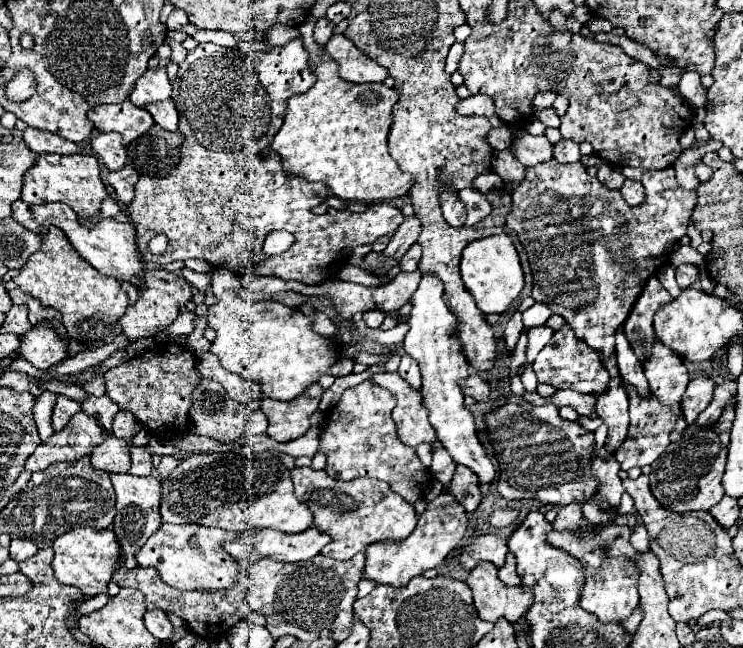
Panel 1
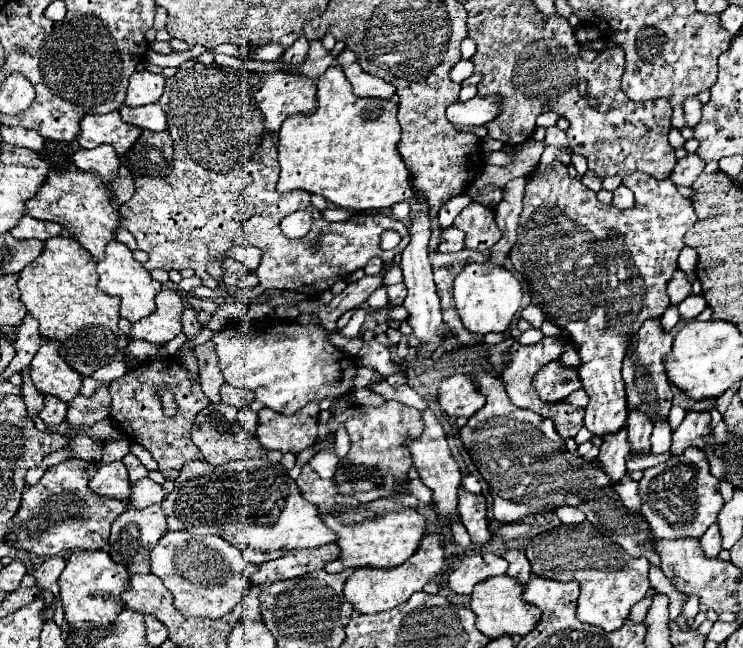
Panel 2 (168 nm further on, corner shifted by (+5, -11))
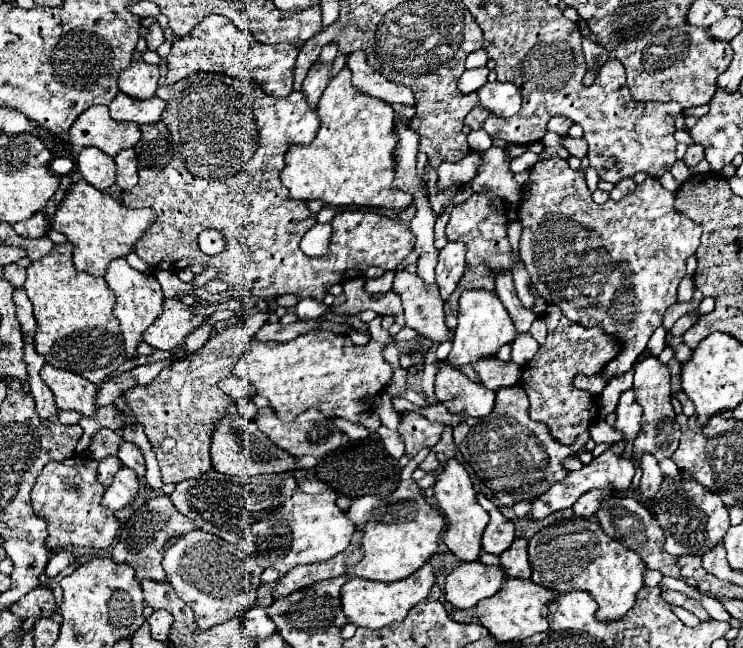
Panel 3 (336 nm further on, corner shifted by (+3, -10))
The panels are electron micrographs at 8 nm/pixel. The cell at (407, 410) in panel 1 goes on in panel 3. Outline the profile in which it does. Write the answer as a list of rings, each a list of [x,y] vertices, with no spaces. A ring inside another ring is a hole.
[[[448,459],[448,463],[442,467],[440,475],[436,475],[436,483],[432,485],[434,501],[440,509],[440,513],[446,519],[446,529],[442,533],[446,547],[462,561],[474,561],[480,553],[480,537],[488,523],[488,513],[478,505],[476,491],[472,489],[472,481],[468,471],[458,459]]]

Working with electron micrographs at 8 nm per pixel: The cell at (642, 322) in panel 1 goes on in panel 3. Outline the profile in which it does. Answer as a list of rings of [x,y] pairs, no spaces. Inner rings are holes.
[[[646,353],[644,359],[636,361],[634,367],[634,395],[642,411],[642,429],[634,439],[634,455],[652,453],[658,461],[670,457],[680,441],[680,425],[676,423],[676,413],[672,409],[672,387],[670,387],[670,367],[664,365],[656,355]]]

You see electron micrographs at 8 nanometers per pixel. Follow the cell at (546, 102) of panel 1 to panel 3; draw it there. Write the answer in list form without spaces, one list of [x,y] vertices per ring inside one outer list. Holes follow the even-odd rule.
[[[552,117],[548,121],[548,131],[554,131],[558,135],[566,135],[566,131],[568,131],[570,125],[572,125],[572,121],[566,119],[566,117]]]

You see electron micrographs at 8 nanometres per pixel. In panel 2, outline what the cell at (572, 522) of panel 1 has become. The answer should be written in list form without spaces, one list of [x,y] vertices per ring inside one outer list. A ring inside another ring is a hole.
[[[560,506],[556,510],[556,516],[560,518],[562,524],[580,524],[580,522],[586,520],[586,516],[578,508],[574,508],[574,506]]]

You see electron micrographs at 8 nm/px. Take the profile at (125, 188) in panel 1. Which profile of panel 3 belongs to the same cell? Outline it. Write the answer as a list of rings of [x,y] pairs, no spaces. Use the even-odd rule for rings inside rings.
[[[126,149],[116,157],[116,185],[126,191],[138,183],[138,163],[134,149]]]

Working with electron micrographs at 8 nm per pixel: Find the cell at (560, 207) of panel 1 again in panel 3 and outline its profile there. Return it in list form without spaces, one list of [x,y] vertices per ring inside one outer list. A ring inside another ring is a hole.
[[[550,157],[550,159],[542,159],[538,161],[532,169],[530,169],[530,179],[526,185],[522,185],[522,199],[520,199],[520,205],[518,205],[518,221],[522,223],[522,237],[520,237],[520,259],[526,267],[526,271],[530,273],[530,279],[532,279],[532,285],[534,285],[534,291],[546,299],[546,303],[552,303],[552,299],[562,299],[558,303],[558,307],[562,309],[562,313],[570,319],[570,321],[576,321],[580,323],[582,327],[590,329],[590,327],[600,327],[604,331],[612,331],[610,335],[614,339],[618,339],[620,343],[620,353],[618,357],[614,357],[606,367],[604,371],[600,373],[606,381],[610,381],[612,377],[618,377],[626,371],[632,369],[632,365],[636,363],[636,359],[644,353],[646,349],[646,343],[648,339],[652,337],[654,329],[662,325],[662,317],[664,317],[664,311],[676,303],[676,291],[678,291],[678,285],[682,281],[682,277],[686,275],[686,259],[690,255],[696,253],[698,245],[700,245],[700,235],[702,235],[702,227],[698,223],[694,223],[690,217],[684,217],[680,211],[674,209],[674,193],[672,191],[666,191],[658,179],[654,177],[646,177],[644,183],[640,183],[634,193],[626,195],[624,199],[620,201],[606,201],[606,205],[596,205],[594,199],[592,199],[592,193],[590,189],[586,187],[584,183],[584,173],[582,171],[574,171],[570,169],[568,161],[566,159],[560,159],[560,157]]]

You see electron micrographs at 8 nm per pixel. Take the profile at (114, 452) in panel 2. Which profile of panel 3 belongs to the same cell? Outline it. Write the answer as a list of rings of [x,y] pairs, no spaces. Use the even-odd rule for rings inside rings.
[[[108,455],[106,459],[100,461],[100,467],[98,467],[98,481],[100,481],[104,487],[108,487],[110,481],[112,481],[112,477],[114,477],[114,473],[116,473],[120,467],[122,467],[122,463],[120,463],[118,455]]]

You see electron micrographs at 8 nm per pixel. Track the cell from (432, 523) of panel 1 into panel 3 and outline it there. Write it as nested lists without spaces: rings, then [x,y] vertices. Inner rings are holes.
[[[430,561],[424,563],[424,567],[420,567],[418,571],[414,571],[408,579],[396,581],[396,583],[380,583],[380,581],[368,581],[368,579],[352,577],[342,585],[342,591],[340,591],[342,611],[358,627],[380,629],[384,625],[390,625],[392,621],[402,621],[406,617],[406,613],[416,603],[420,603],[428,597],[434,583],[436,583],[436,577],[434,577],[434,569],[432,569]]]

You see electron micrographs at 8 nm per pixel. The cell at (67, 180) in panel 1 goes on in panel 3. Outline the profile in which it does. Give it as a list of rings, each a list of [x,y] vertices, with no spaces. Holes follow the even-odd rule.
[[[84,179],[72,183],[66,197],[58,203],[54,215],[50,217],[52,229],[64,233],[74,245],[72,257],[76,271],[86,271],[92,275],[104,275],[108,263],[116,257],[124,257],[154,221],[156,213],[152,209],[128,209],[112,195],[92,187]]]

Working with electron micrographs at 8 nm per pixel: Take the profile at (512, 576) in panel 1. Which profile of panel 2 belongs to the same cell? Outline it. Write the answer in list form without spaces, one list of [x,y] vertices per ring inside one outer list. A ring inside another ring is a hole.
[[[518,548],[508,550],[508,552],[502,554],[502,558],[508,560],[508,564],[510,564],[508,576],[516,578],[522,584],[526,584],[530,580],[530,562],[528,562],[528,558],[526,558],[526,554],[522,550],[518,550]]]

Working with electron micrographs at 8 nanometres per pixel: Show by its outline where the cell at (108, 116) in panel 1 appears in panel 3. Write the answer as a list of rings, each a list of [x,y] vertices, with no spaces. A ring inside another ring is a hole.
[[[94,105],[86,109],[70,127],[70,143],[80,147],[98,147],[106,155],[116,157],[120,151],[130,149],[140,139],[140,127],[136,123],[114,121],[108,107]]]

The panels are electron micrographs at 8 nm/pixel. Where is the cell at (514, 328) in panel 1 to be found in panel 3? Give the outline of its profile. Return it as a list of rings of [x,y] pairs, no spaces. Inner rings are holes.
[[[548,305],[544,319],[548,325],[546,343],[522,367],[520,387],[526,391],[530,399],[530,409],[528,409],[530,417],[534,421],[548,425],[556,441],[564,445],[572,445],[578,439],[578,435],[586,431],[598,417],[596,397],[588,391],[578,391],[572,385],[572,379],[578,373],[584,373],[584,375],[600,373],[602,367],[618,355],[616,351],[620,351],[620,345],[616,339],[608,337],[600,327],[586,329],[578,323],[564,319],[558,305]]]

